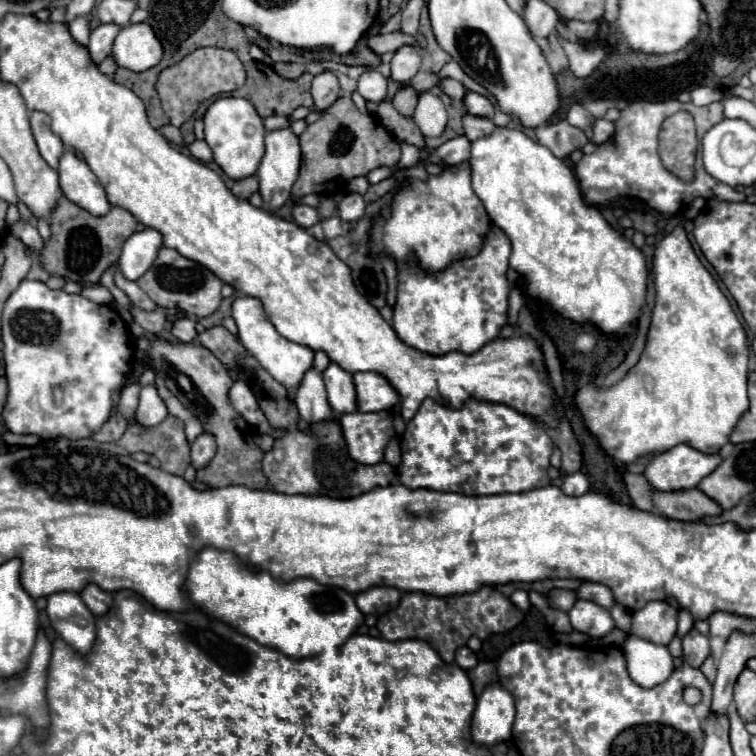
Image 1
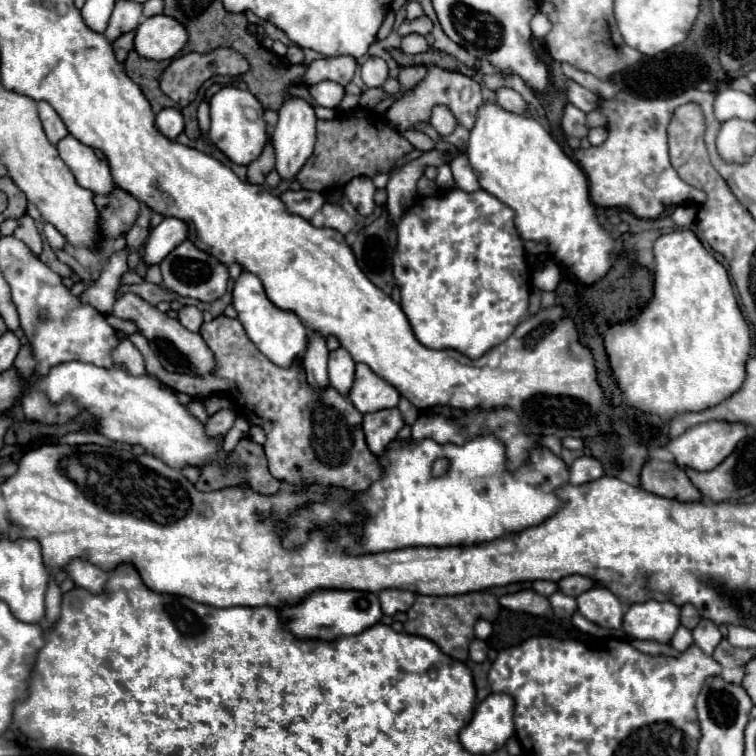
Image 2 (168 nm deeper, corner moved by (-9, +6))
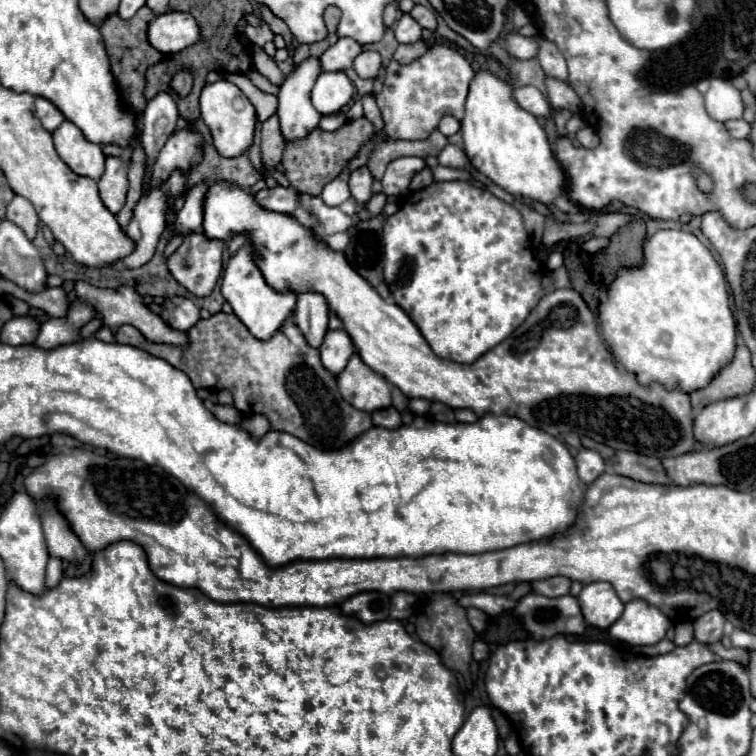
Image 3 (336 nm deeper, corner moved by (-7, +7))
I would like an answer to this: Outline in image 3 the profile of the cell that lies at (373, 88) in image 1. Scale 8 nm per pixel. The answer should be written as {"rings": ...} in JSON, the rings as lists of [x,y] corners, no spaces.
{"rings":[[[362,51],[354,61],[354,71],[362,79],[376,79],[382,67],[382,57],[378,51]]]}

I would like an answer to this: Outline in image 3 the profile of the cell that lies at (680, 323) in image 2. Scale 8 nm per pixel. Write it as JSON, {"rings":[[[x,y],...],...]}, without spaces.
{"rings":[[[668,229],[668,231],[658,231],[654,233],[646,243],[644,243],[644,265],[640,269],[620,269],[618,277],[614,279],[614,283],[608,289],[608,301],[600,305],[600,331],[606,339],[606,343],[610,345],[616,361],[628,371],[634,373],[638,383],[642,387],[648,387],[652,383],[658,383],[662,387],[666,387],[666,391],[684,391],[684,393],[692,393],[696,389],[704,389],[710,385],[710,381],[732,361],[734,351],[736,351],[736,321],[732,317],[730,311],[730,303],[728,303],[728,291],[726,291],[726,279],[724,279],[724,271],[720,269],[718,261],[714,259],[714,255],[710,253],[710,249],[692,233],[686,231],[678,231],[678,229]]]}

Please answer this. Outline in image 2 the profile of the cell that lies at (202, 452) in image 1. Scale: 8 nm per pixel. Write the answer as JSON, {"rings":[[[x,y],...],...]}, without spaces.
{"rings":[[[224,408],[224,410],[218,410],[216,414],[212,414],[210,422],[206,424],[206,432],[208,432],[210,436],[224,438],[226,432],[232,428],[234,420],[236,420],[236,412],[234,412],[234,410],[226,410],[226,408]]]}

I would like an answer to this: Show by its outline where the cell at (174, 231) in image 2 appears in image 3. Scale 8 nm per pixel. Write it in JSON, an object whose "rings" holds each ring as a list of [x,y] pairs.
{"rings":[[[196,185],[188,191],[184,207],[178,211],[174,219],[172,235],[188,235],[202,227],[202,201],[204,201],[206,185]]]}

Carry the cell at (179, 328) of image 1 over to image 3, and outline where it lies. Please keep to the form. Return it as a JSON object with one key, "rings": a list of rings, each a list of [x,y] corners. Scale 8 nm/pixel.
{"rings":[[[172,297],[172,299],[166,299],[164,303],[162,319],[174,329],[188,331],[200,319],[200,309],[190,299]]]}

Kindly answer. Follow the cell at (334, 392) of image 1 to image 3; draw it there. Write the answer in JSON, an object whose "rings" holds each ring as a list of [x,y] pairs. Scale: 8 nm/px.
{"rings":[[[342,329],[340,331],[328,331],[324,337],[324,343],[320,347],[320,359],[322,359],[322,365],[334,377],[338,377],[344,371],[344,367],[348,365],[354,351],[356,349],[354,349],[346,331],[342,331]]]}

